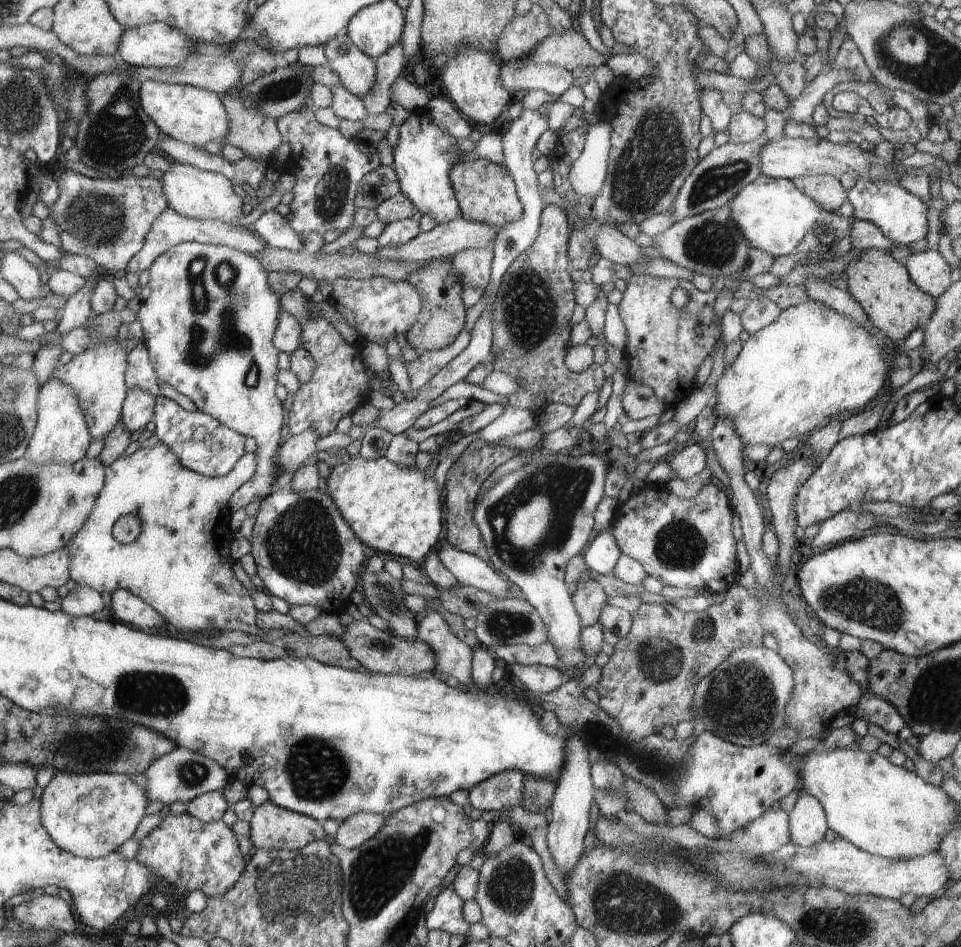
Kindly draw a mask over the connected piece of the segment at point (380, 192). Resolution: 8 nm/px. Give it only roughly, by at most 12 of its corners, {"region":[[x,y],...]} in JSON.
{"region":[[382,166],[361,180],[357,206],[376,209],[400,193],[398,176]]}

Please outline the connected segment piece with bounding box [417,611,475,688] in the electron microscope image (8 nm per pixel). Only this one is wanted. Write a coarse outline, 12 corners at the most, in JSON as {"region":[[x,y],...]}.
{"region":[[439,612],[419,618],[418,637],[436,672],[473,688],[473,649]]}

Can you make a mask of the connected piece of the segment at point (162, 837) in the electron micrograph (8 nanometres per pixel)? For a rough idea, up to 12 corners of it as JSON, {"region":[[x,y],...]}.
{"region":[[166,816],[136,860],[180,894],[230,891],[246,862],[222,819]]}

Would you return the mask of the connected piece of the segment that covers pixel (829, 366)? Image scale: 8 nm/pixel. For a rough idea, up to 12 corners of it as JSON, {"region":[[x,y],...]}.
{"region":[[809,299],[743,342],[714,415],[804,440],[884,396],[883,341]]}

